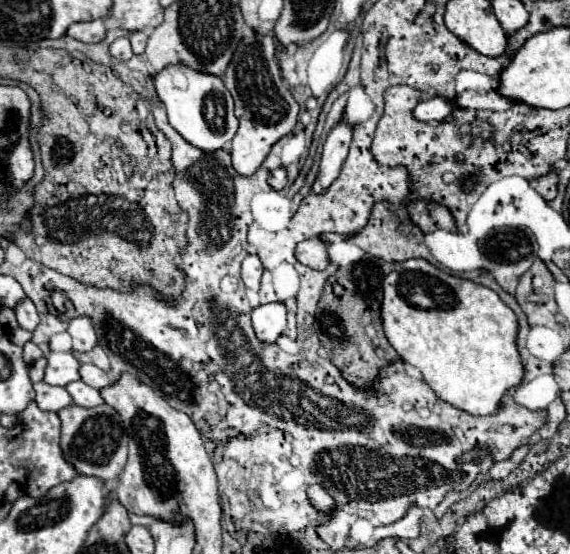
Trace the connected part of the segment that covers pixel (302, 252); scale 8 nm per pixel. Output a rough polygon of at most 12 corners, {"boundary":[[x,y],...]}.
{"boundary":[[319,238],[297,244],[295,258],[315,270],[329,262]]}

